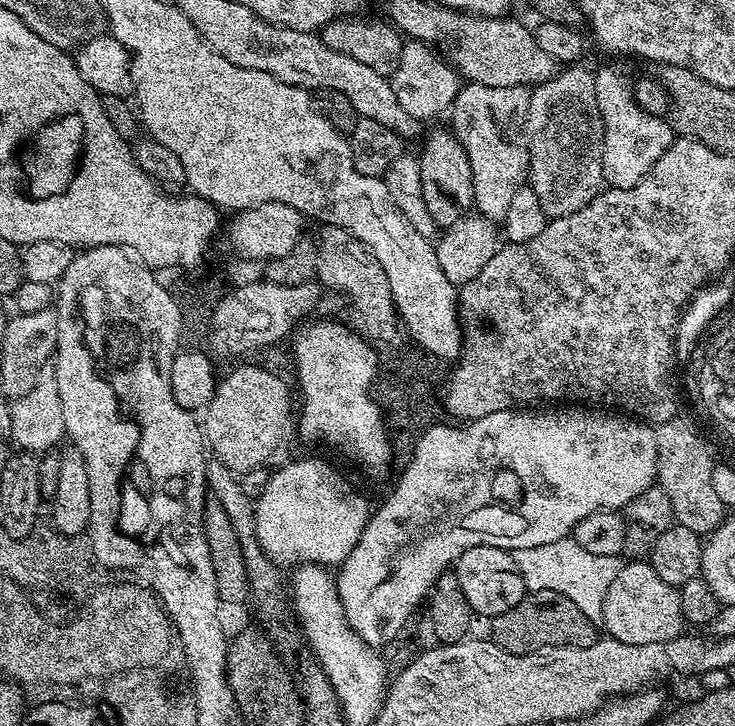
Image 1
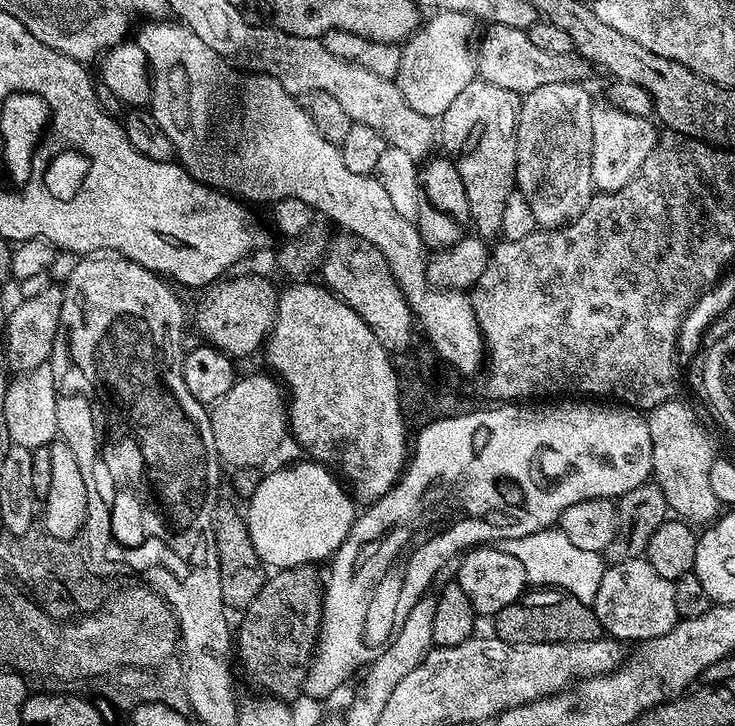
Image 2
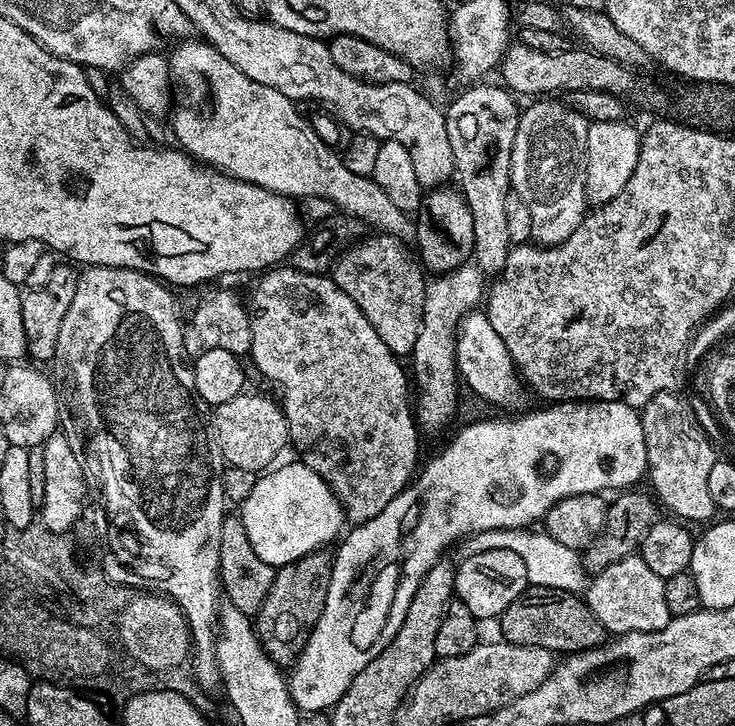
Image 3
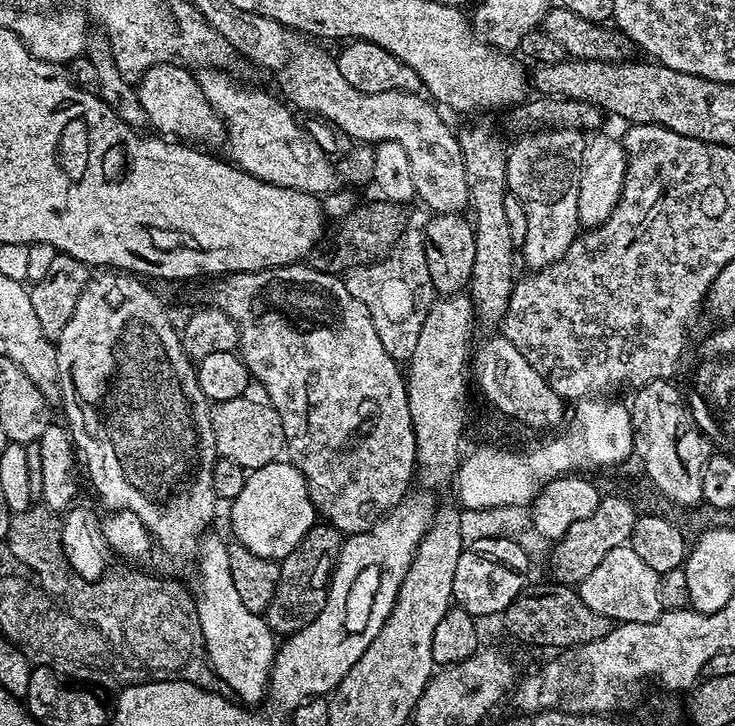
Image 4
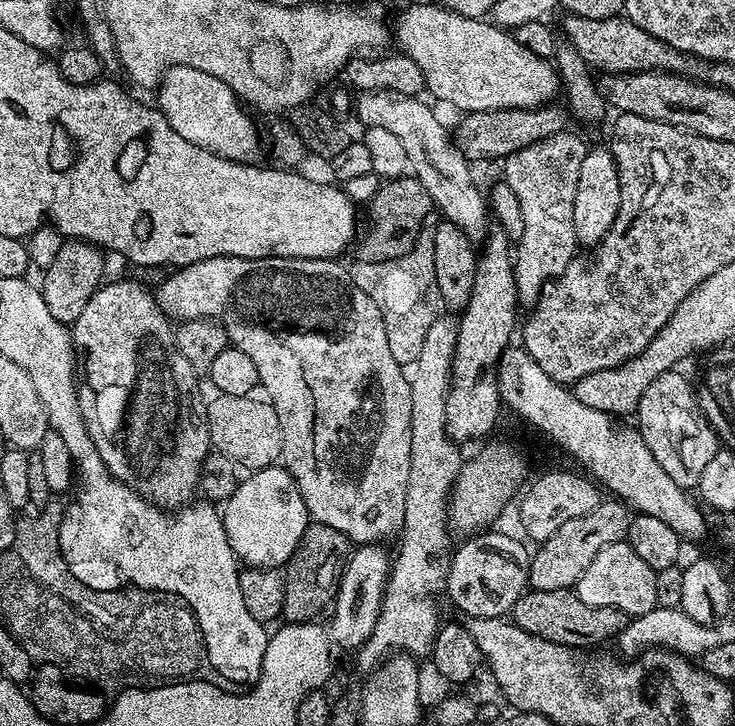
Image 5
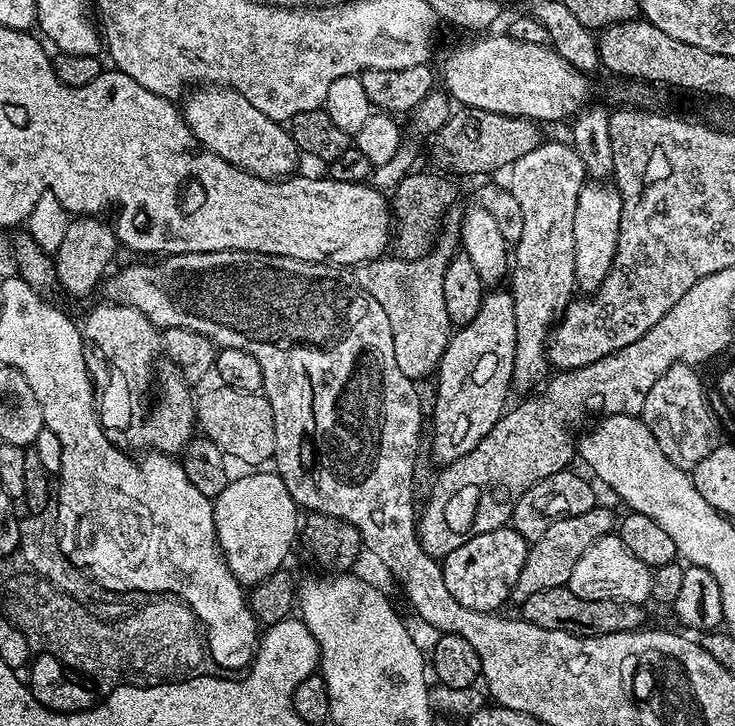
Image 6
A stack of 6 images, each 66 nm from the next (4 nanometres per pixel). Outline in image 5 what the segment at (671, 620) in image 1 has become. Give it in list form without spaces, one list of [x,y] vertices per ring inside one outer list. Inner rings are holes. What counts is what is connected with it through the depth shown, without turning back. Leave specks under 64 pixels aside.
[[[628,543],[611,544],[598,550],[598,558],[586,566],[586,572],[582,578],[578,578],[574,591],[578,598],[582,598],[582,602],[586,602],[586,606],[617,608],[630,618],[641,616],[657,607],[654,598],[656,574],[657,569],[646,566],[646,562],[634,554]]]

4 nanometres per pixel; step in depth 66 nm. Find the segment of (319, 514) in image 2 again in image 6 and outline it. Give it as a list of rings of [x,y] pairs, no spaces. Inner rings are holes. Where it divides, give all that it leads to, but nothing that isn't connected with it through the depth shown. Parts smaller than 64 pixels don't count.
[[[252,470],[249,476],[229,479],[226,490],[214,497],[212,513],[216,527],[216,543],[224,555],[228,569],[235,574],[236,581],[242,586],[251,586],[262,582],[270,574],[281,571],[285,567],[284,559],[292,548],[292,543],[298,540],[298,505],[290,498],[290,490],[286,490],[286,482],[275,471]]]

